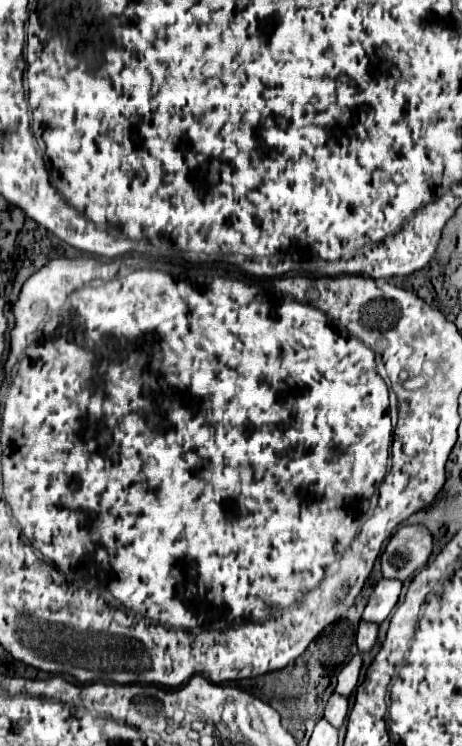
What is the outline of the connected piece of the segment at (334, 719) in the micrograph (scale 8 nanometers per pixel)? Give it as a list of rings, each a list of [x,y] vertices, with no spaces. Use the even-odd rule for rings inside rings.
[[[332,694],[330,700],[328,700],[328,704],[326,704],[324,718],[326,718],[334,728],[340,728],[342,722],[346,720],[346,714],[348,714],[348,698]]]

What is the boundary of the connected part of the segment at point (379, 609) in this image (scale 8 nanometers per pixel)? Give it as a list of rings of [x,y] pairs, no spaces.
[[[382,578],[370,596],[368,606],[364,608],[362,620],[372,622],[372,624],[382,624],[388,618],[390,610],[396,606],[400,588],[402,588],[400,580],[384,580]]]

